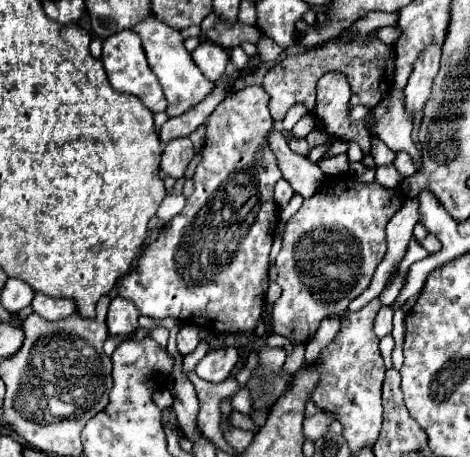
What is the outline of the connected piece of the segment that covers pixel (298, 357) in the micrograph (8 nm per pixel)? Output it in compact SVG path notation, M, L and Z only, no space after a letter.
M294 345L292 355L284 363L286 374L294 374L304 365L304 345Z

